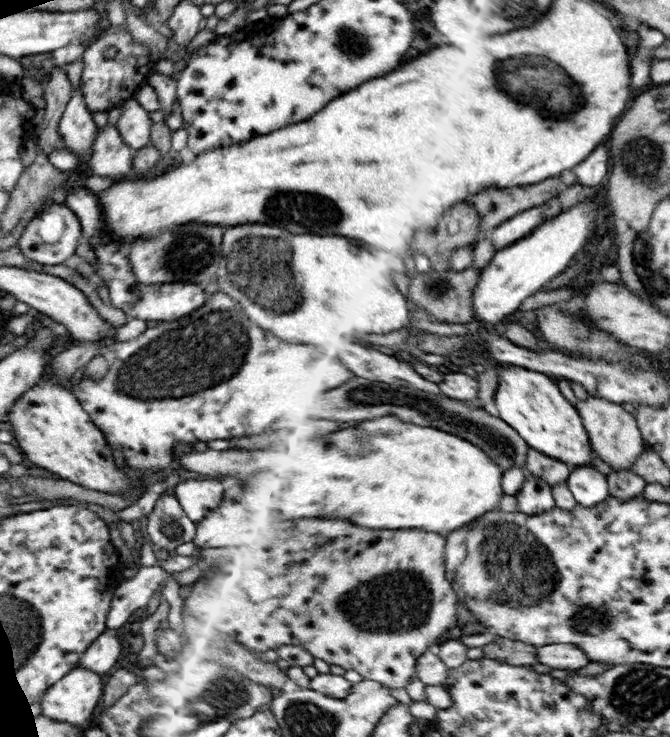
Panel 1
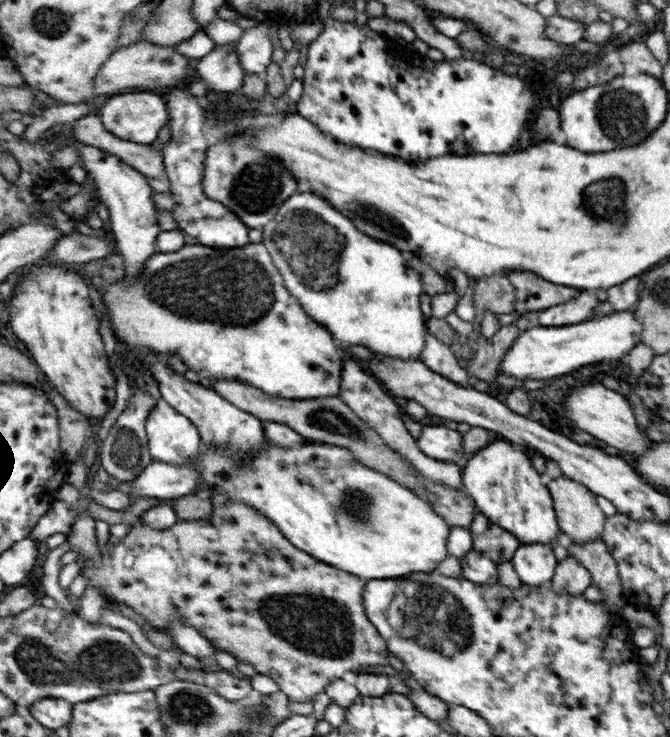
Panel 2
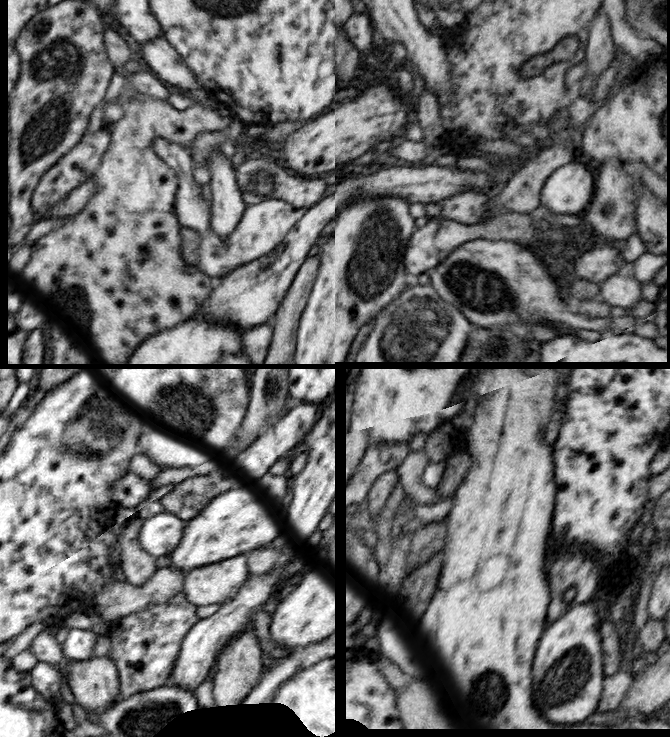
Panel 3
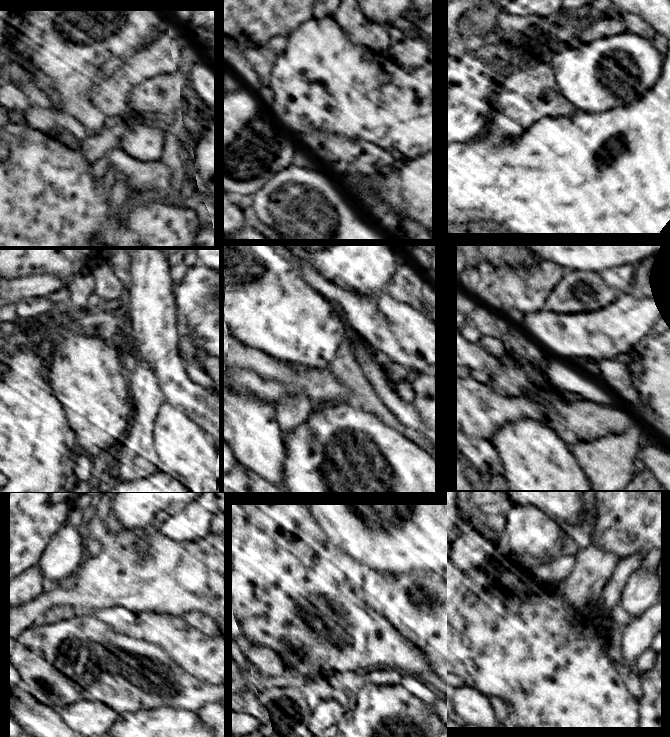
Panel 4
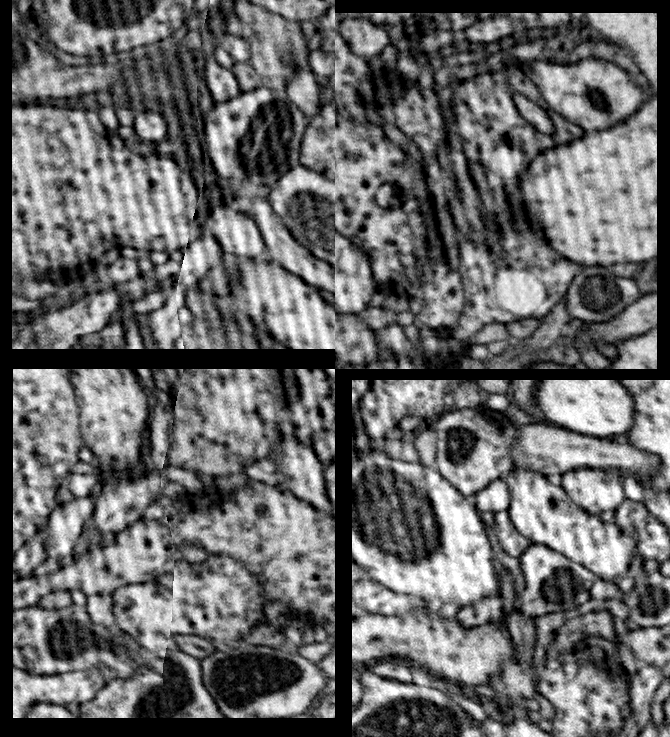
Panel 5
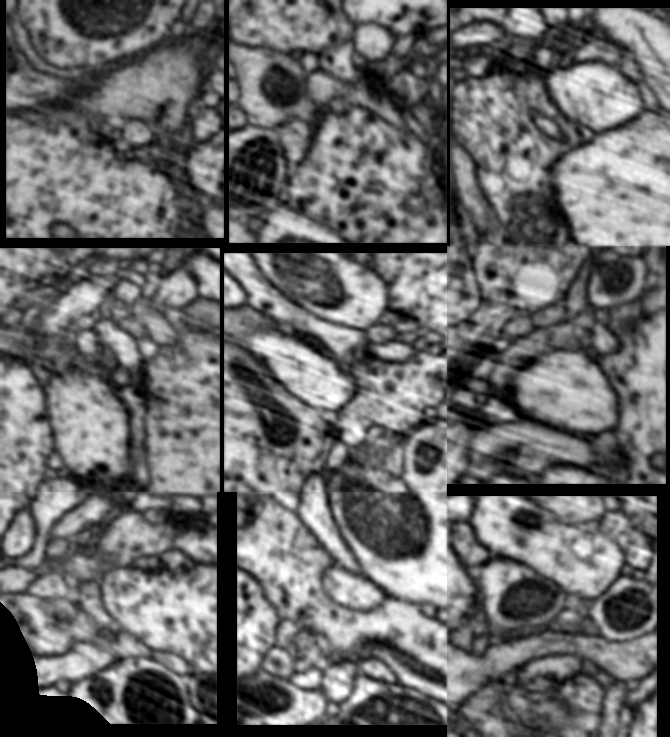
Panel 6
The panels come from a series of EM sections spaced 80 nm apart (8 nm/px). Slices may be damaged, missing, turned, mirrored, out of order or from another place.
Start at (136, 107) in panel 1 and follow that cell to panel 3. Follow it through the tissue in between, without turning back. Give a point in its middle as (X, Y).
(621, 292)

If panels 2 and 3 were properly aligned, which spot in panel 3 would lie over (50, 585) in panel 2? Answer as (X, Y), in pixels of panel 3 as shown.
(132, 84)

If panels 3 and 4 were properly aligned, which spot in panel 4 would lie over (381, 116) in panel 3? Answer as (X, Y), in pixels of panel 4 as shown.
(63, 327)

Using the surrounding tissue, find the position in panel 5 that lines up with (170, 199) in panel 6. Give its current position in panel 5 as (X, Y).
(189, 196)

